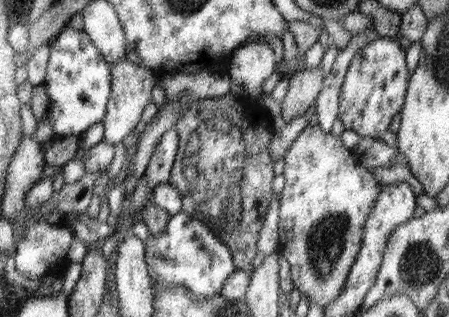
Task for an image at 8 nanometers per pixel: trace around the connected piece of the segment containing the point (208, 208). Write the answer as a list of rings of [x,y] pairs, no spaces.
[[[229,92],[227,95],[218,98],[195,99],[188,107],[188,110],[177,120],[174,126],[178,135],[179,149],[177,150],[176,162],[172,165],[171,178],[169,183],[174,185],[182,195],[182,211],[188,212],[189,215],[195,216],[199,220],[203,220],[205,224],[217,237],[220,237],[232,251],[235,257],[236,270],[241,272],[249,272],[252,270],[253,257],[257,255],[257,237],[259,231],[263,227],[263,219],[265,219],[265,211],[269,207],[269,203],[273,201],[273,184],[275,173],[273,173],[273,156],[271,154],[271,114],[265,106],[262,106],[257,100],[252,100],[245,95],[236,92]]]

